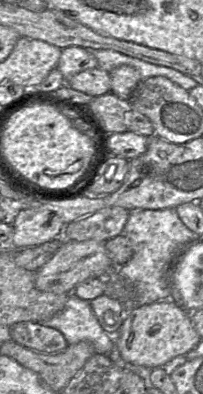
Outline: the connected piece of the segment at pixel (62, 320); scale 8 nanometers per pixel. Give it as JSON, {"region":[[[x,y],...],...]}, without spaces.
{"region":[[[73,294],[62,311],[44,322],[35,322],[61,332],[68,344],[89,342],[95,353],[110,354],[115,349],[115,338],[100,326],[89,301]]]}

